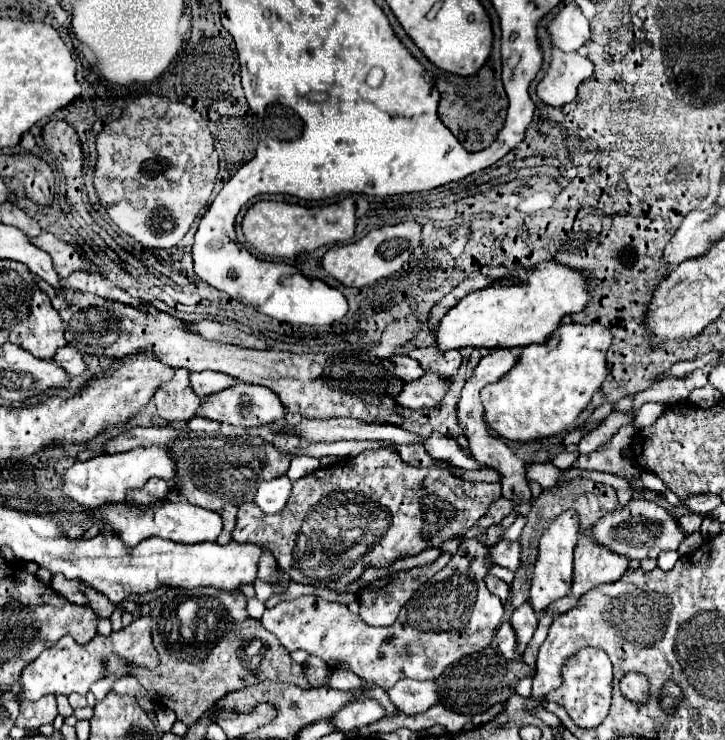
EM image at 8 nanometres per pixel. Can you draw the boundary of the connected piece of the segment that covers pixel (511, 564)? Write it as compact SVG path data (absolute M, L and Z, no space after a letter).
M502 540L490 548L490 556L494 556L494 564L504 566L512 572L520 568L520 544L518 542Z

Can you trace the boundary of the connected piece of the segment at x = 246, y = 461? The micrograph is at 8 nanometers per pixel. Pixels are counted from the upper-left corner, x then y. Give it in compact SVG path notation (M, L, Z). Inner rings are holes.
M234 436L234 438L196 438L196 440L176 440L170 446L170 452L174 454L174 458L178 460L178 486L182 496L200 508L208 508L208 510L216 510L220 512L224 504L242 504L242 500L252 500L256 490L254 490L254 482L258 480L272 480L274 476L286 474L288 466L290 466L290 456L278 452L272 444L256 440L260 444L252 446L250 442L256 438L250 436Z

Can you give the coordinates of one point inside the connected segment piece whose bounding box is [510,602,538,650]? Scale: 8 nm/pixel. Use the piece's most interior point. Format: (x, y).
(524, 621)

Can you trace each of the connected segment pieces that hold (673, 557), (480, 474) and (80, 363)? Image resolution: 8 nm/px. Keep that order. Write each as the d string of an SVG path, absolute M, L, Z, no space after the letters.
M662 552L662 556L658 556L658 568L660 570L670 570L678 562L678 558L680 558L678 552Z
M454 466L454 476L470 482L498 482L500 476L492 468L482 468L482 470L464 470Z
M62 346L62 348L56 352L56 356L54 356L52 362L54 362L56 366L64 368L70 376L80 376L80 374L86 370L86 364L84 364L84 360L82 360L82 354L80 354L76 348L72 348L72 346Z

